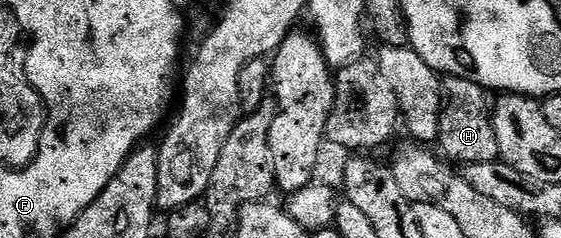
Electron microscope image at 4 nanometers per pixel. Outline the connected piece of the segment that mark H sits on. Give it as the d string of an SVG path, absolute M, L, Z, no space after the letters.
M448 76L443 79L442 89L444 110L440 113L438 146L441 146L439 149L443 157L453 163L460 162L459 164L486 164L497 161L500 153L498 136L494 136L492 123L493 107L490 105L490 98L484 87L465 78Z

